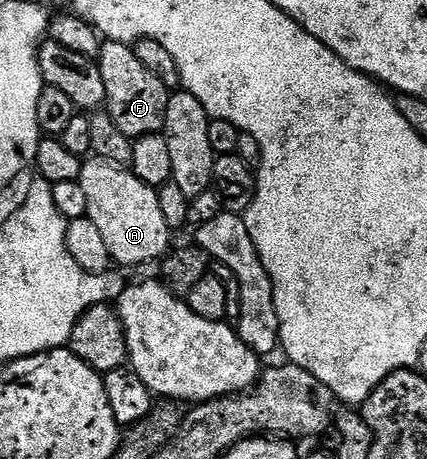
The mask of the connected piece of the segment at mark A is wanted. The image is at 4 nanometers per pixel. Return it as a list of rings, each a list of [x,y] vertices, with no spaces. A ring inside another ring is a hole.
[[[90,158],[83,163],[78,183],[84,186],[84,195],[88,197],[87,217],[100,230],[115,265],[146,264],[149,260],[158,262],[171,251],[172,230],[168,222],[164,222],[157,191],[140,182],[129,167]]]

